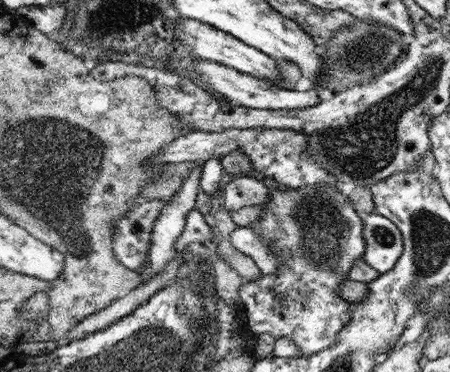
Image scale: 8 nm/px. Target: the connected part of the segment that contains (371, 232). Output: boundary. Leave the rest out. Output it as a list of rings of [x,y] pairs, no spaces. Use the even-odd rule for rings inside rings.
[[[372,212],[363,220],[363,237],[366,243],[361,256],[363,261],[380,273],[392,270],[403,251],[403,236],[398,227],[385,216]]]

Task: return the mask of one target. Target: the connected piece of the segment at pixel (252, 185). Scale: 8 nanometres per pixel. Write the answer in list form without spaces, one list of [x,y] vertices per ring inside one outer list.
[[[246,175],[235,176],[223,186],[224,208],[233,212],[264,204],[268,188],[262,181]]]

